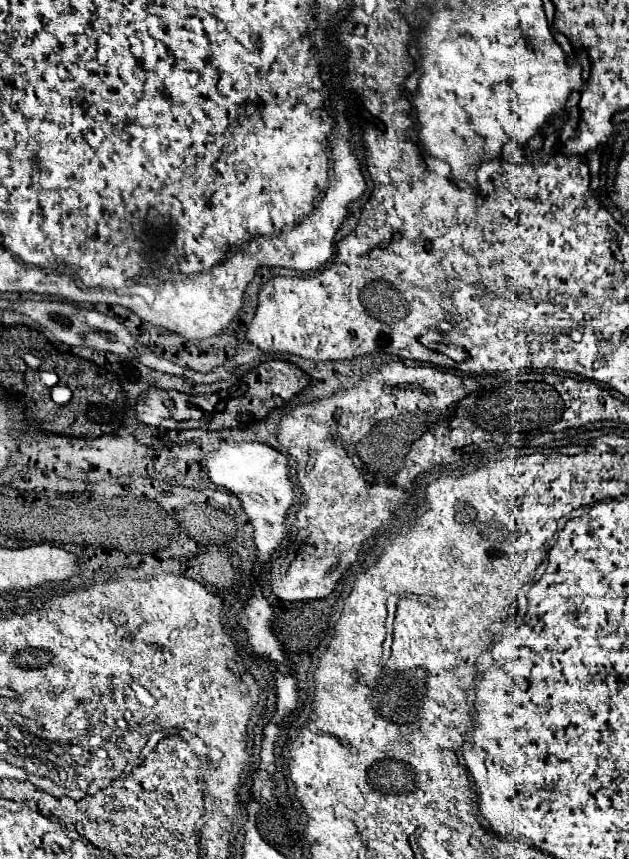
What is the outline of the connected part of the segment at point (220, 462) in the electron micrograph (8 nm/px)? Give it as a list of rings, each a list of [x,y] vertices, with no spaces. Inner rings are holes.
[[[227,442],[219,450],[209,454],[205,458],[205,464],[209,468],[211,482],[229,490],[241,500],[243,510],[247,512],[255,528],[255,546],[257,546],[259,562],[265,564],[271,552],[287,536],[285,520],[295,500],[287,456],[261,442]]]

